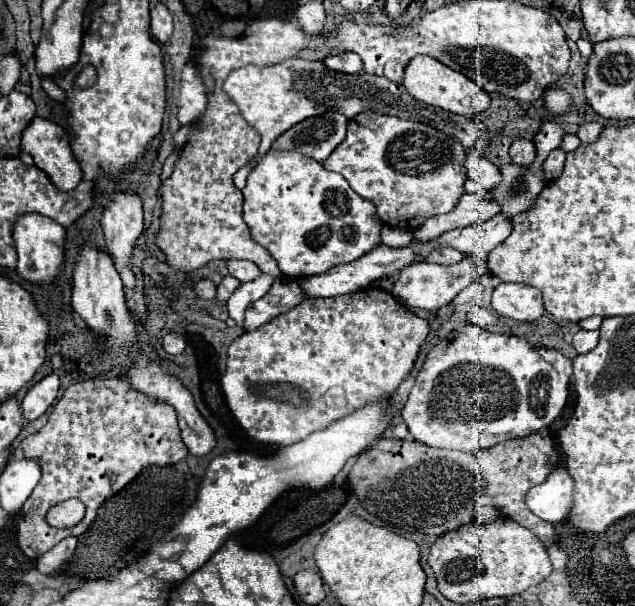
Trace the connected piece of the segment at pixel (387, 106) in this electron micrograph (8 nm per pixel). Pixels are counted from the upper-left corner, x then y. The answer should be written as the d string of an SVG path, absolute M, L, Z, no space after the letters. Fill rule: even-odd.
M294 57L286 63L278 63L278 67L254 67L254 65L240 67L228 75L224 83L224 91L238 105L246 123L252 125L262 135L260 151L256 159L252 161L252 165L242 167L234 175L236 189L244 189L246 177L250 169L254 167L254 163L272 147L272 143L284 131L288 131L298 121L304 121L314 115L322 115L328 109L346 115L348 119L354 119L362 111L376 111L376 113L394 115L400 119L420 121L420 123L432 125L434 129L446 135L454 135L466 149L476 149L478 147L476 141L480 139L480 131L472 119L442 111L438 107L430 107L426 103L418 103L414 97L408 95L408 91L400 83L392 83L386 77L376 77L366 73L356 73L356 75L336 73L332 69L326 69L324 63L320 61L308 61L300 57Z

